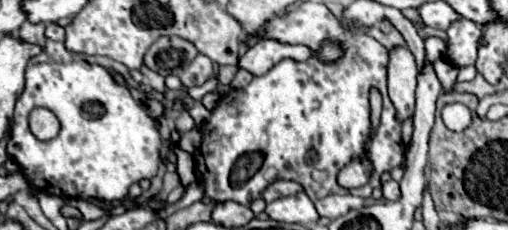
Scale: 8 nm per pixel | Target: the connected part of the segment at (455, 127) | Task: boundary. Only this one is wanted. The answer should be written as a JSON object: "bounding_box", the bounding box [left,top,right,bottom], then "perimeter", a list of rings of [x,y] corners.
{"bounding_box":[442,103,472,131],"perimeter":[[[460,103],[446,105],[442,111],[442,119],[450,131],[464,131],[472,123],[472,111]]]}

